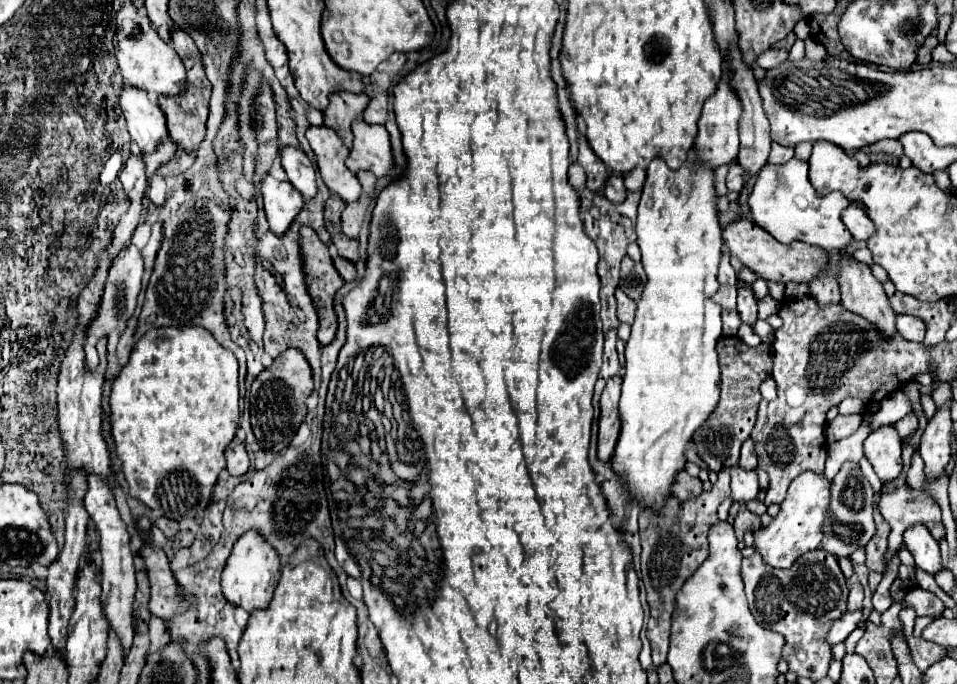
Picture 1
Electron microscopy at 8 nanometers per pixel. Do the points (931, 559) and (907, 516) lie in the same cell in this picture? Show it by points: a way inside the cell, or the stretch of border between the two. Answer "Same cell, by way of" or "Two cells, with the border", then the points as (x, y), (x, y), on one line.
Two cells, with the border (903, 544), (903, 534), (910, 527), (917, 526), (917, 524), (925, 524)

